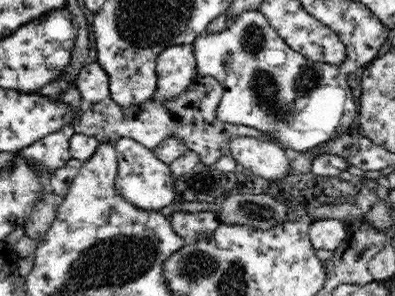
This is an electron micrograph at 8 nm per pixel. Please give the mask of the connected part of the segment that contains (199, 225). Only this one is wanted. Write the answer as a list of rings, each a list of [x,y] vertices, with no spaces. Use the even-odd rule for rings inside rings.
[[[214,210],[197,213],[173,212],[169,220],[174,233],[188,242],[194,241],[206,233],[212,235],[221,224],[218,213]]]

